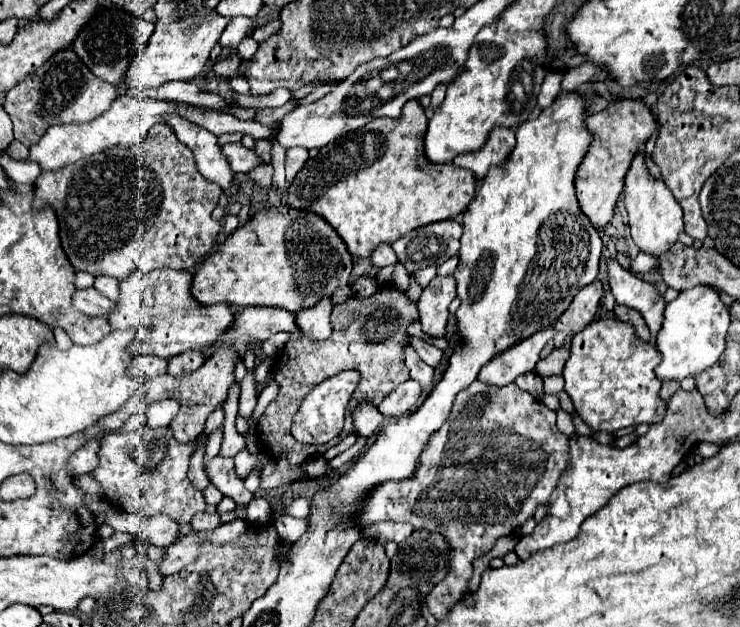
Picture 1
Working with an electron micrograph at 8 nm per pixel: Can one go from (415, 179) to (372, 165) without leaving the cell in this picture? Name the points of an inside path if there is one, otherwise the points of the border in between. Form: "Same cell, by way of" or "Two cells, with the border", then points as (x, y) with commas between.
Same cell, by way of (396, 165)

